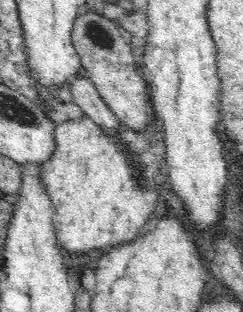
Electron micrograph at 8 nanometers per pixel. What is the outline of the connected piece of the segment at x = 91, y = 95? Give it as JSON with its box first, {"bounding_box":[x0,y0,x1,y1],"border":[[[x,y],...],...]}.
{"bounding_box":[70,77,120,135],"border":[[[78,77],[70,82],[70,91],[73,95],[73,101],[92,118],[94,123],[100,125],[104,131],[115,135],[115,130],[120,122],[112,109],[101,98],[96,90],[96,85],[88,77]]]}

